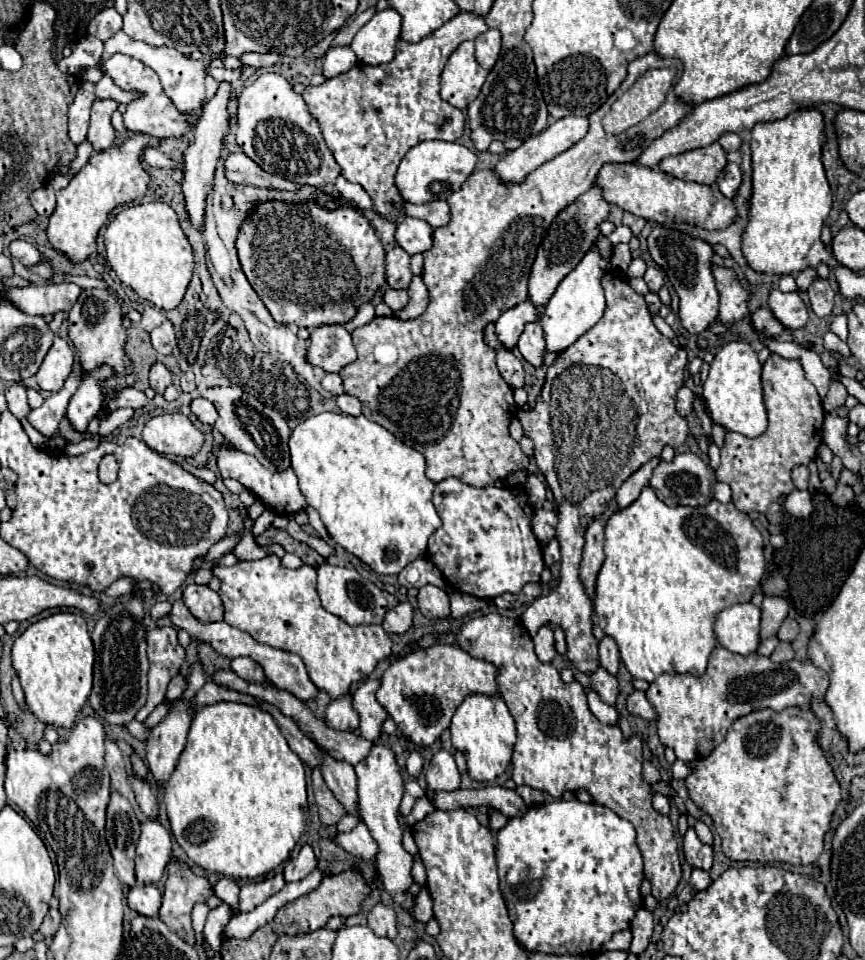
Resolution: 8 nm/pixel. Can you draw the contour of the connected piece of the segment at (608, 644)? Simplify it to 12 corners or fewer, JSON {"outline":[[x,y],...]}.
{"outline":[[611,636],[599,644],[599,662],[609,674],[617,674],[619,648]]}

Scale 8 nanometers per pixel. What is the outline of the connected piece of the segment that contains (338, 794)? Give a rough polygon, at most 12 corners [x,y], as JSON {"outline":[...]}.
{"outline":[[323,752],[323,778],[347,814],[357,814],[357,778]]}

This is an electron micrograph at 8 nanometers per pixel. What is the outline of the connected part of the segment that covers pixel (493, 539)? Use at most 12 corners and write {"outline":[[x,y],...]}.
{"outline":[[437,482],[427,556],[465,594],[539,582],[519,488]]}

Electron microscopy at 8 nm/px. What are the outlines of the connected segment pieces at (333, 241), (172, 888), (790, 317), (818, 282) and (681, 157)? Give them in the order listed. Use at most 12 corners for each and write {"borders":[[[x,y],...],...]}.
{"borders":[[[265,200],[241,268],[273,320],[345,324],[385,282],[349,204]],[[171,862],[159,918],[195,942],[191,910],[211,884]],[[797,292],[769,294],[769,310],[787,330],[807,324]],[[815,278],[807,290],[813,312],[825,318],[833,310],[833,288]],[[717,142],[663,158],[659,170],[711,186],[725,168]]]}

